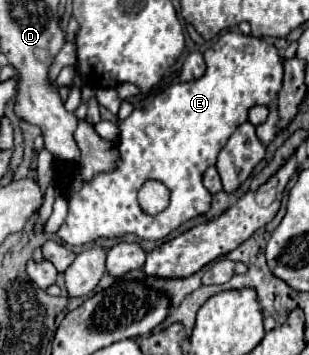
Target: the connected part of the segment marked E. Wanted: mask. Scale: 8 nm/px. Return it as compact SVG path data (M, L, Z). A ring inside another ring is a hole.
M225 33L219 37L219 41L205 51L205 63L207 71L201 79L191 83L175 83L169 89L155 95L153 101L149 101L145 107L135 108L135 111L119 121L119 159L115 161L115 169L107 173L97 173L91 181L85 181L79 191L71 189L71 183L61 179L61 191L69 197L69 215L57 235L69 243L69 245L87 245L91 241L97 241L99 237L115 239L133 233L139 241L157 241L167 237L171 231L175 231L181 223L205 215L211 205L211 193L203 185L203 173L207 167L215 165L217 153L227 143L227 139L233 135L233 131L247 121L249 107L261 103L269 107L269 117L261 125L261 143L269 145L271 139L277 135L275 121L277 121L277 95L281 89L283 79L283 63L279 59L279 53L275 45L257 39L253 35L241 35L241 33ZM155 179L167 185L171 199L165 211L157 215L147 215L137 201L137 193L143 187L145 181Z

